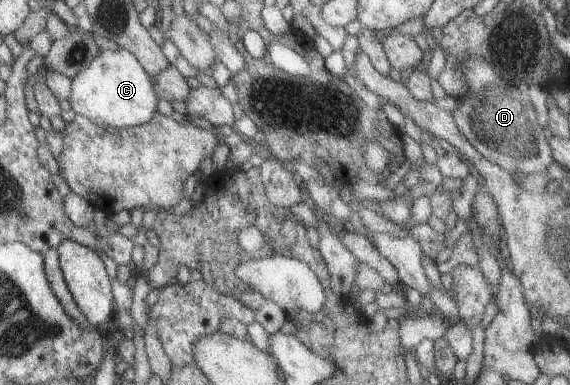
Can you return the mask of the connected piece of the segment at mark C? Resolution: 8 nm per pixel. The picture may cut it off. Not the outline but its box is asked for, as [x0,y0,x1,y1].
[68,50,159,129]

